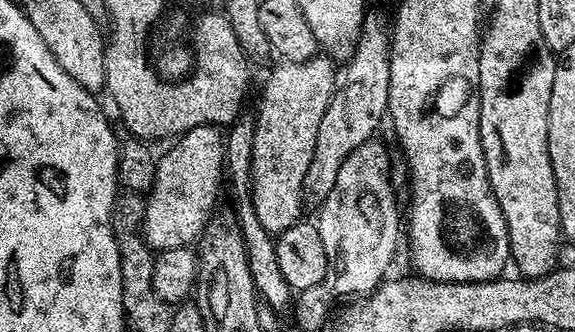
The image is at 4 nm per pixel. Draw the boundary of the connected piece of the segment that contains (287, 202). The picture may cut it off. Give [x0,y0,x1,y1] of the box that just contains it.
[250,55,336,235]

